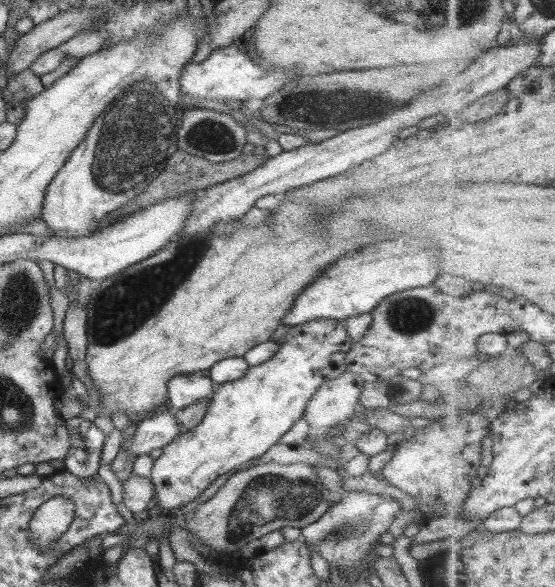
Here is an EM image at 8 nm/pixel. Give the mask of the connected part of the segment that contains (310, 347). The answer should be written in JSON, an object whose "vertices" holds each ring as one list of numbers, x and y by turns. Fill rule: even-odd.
{"vertices":[[320,319,320,320,312,320,312,322,308,322,306,324,298,324,297,326,290,327,284,329,282,333,282,339,277,343,278,352,274,354,274,356,270,356,270,360,266,360,266,362,262,362,259,366,252,366,247,368,246,374,237,378,236,380,230,382,223,382,222,384,217,384,214,389,209,401,207,402,207,407,202,417,202,420,194,426,194,429,190,431,177,435,174,437,168,445,162,448,161,455,153,462,153,465,150,469,150,480,153,484,153,492,154,497,156,498,156,504,160,508,164,508,164,510,168,510,170,508,180,508,179,505,183,502,189,502,193,500,196,496,198,496,207,486,220,476,220,474,226,474,226,472,230,472,230,470,235,469,236,467,240,467,241,464,244,464,246,460,252,460,252,458,258,458,272,446,272,444,276,444,278,439,286,432,288,429,301,418,302,413,304,412,306,403,310,400,310,397,316,392,316,389,322,384,322,382,326,382,327,380,332,380,337,376,342,375,345,371,343,358,346,357,348,351,350,351,350,347,353,341,346,334,345,326,343,322,332,320,332,319]]}

